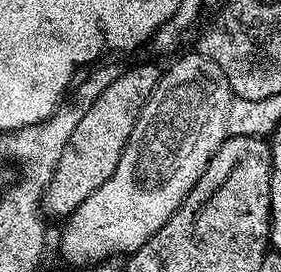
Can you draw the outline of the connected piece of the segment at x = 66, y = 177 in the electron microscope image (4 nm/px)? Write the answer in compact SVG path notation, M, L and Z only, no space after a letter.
M146 62L131 70L123 69L118 78L112 80L104 92L100 92L96 104L88 108L76 132L72 132L72 140L68 140L46 189L42 191L42 213L47 219L69 218L77 206L84 204L84 200L88 200L88 196L92 196L92 192L96 192L96 188L100 188L100 184L104 184L112 172L116 172L116 164L120 164L128 136L132 136L132 128L136 128L136 120L152 96L159 77L160 70Z

